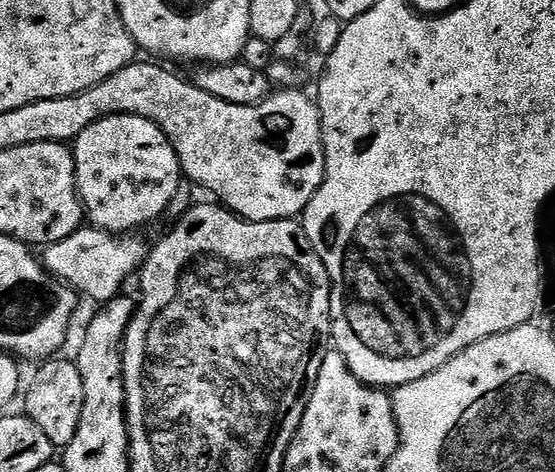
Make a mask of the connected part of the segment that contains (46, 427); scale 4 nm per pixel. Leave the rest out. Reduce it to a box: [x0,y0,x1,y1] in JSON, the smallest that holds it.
[23,359,83,451]

